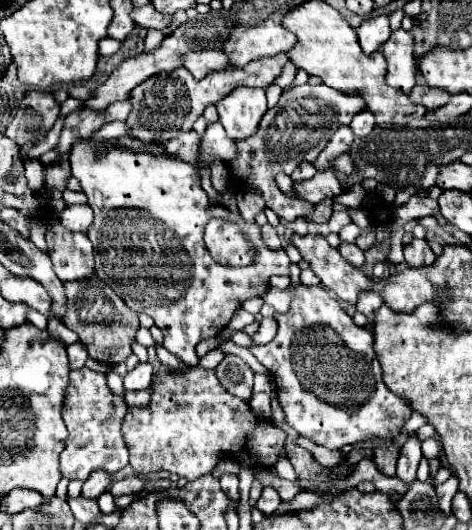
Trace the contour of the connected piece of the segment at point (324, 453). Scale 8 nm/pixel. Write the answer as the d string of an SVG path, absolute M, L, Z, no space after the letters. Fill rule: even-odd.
M298 435L296 438L296 444L312 452L311 454L314 456L314 459L323 467L333 467L339 464L343 457L343 454L339 450L329 450L301 435Z

